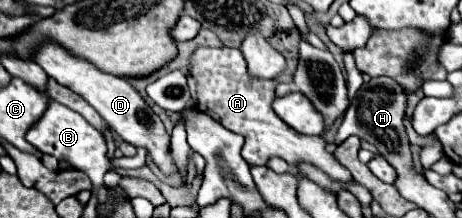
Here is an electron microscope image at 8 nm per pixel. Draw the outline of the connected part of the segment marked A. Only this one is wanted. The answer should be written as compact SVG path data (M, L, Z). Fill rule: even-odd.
M197 48L191 56L187 70L189 90L195 108L211 114L227 130L241 134L245 138L241 156L249 164L267 164L269 158L279 156L295 168L301 162L313 164L323 170L337 184L351 184L353 176L335 160L335 154L327 150L323 136L305 136L291 126L287 126L271 108L275 100L275 82L273 80L255 80L247 74L247 62L237 48Z

